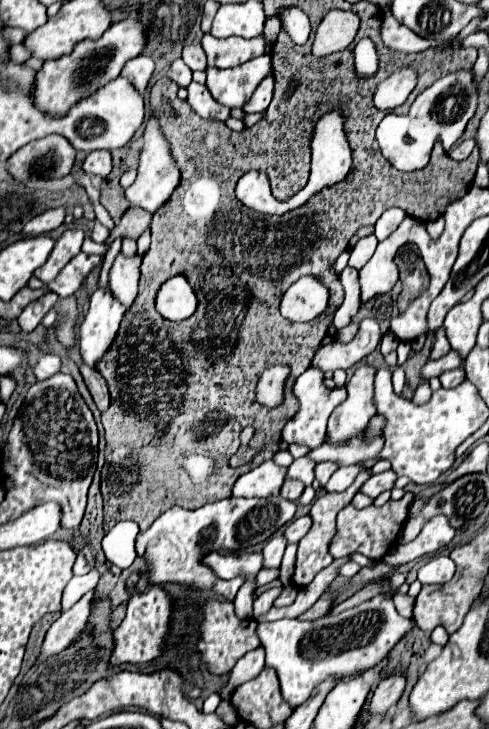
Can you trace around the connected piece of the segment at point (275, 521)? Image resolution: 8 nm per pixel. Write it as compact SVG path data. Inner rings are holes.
M273 496L273 498L223 498L211 504L205 504L197 510L183 510L179 506L169 508L167 512L163 512L145 532L139 532L137 536L137 556L145 560L149 572L151 572L151 584L167 584L167 582L175 582L181 588L189 588L189 590L213 590L217 594L226 594L227 600L234 600L239 586L244 583L243 576L237 576L230 580L221 580L209 566L203 564L203 556L207 556L209 552L217 552L217 550L243 550L247 546L251 546L249 540L269 540L269 536L273 536L283 524L287 524L293 514L297 510L295 502L289 502L281 496Z

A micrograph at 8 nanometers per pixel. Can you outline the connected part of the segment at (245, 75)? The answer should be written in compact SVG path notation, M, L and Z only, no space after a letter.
M263 54L237 68L207 68L211 96L227 108L243 108L255 88L271 74L271 56Z

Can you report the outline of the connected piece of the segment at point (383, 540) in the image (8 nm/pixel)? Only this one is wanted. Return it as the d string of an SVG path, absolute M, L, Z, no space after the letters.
M405 492L401 500L389 500L383 506L367 506L363 510L353 508L351 504L345 506L337 516L337 532L333 536L333 544L329 546L329 552L333 558L343 558L351 552L361 552L371 560L381 560L397 542L401 532L401 516L409 514L409 506L413 502L415 494Z

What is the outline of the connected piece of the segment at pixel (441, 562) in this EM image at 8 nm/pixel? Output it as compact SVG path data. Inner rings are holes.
M433 556L419 568L419 582L421 584L443 584L449 582L455 574L455 564L449 556Z

